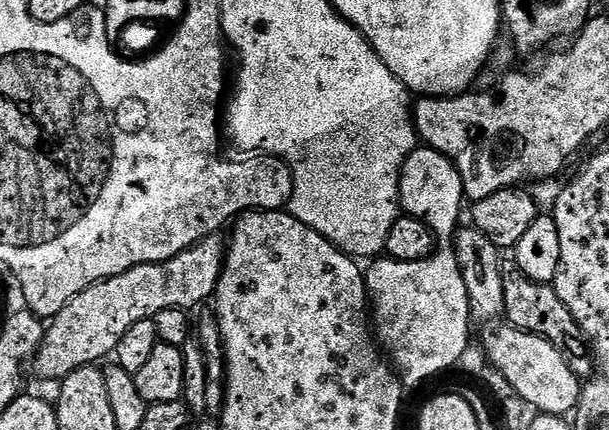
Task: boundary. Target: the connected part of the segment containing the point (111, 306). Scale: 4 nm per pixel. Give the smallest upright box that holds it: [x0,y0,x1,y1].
[36,234,225,381]

